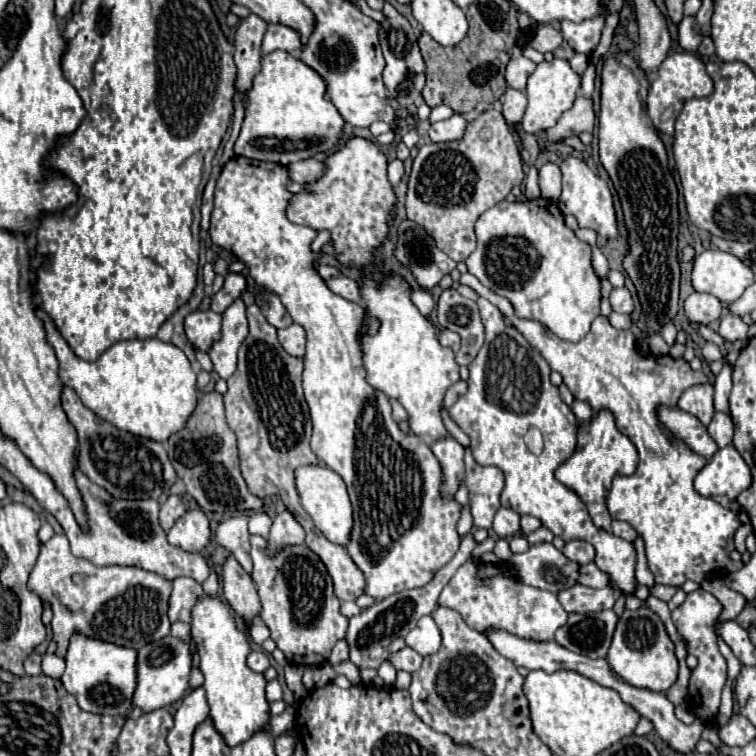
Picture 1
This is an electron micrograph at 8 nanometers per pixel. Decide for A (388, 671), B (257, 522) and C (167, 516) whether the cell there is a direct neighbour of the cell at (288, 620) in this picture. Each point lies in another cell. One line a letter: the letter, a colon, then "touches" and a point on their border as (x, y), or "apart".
A: apart
B: touches (258, 535)
C: apart

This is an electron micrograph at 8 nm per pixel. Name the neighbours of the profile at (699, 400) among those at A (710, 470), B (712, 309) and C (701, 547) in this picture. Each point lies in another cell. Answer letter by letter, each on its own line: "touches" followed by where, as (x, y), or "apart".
A: apart
B: apart
C: touches (688, 388)

